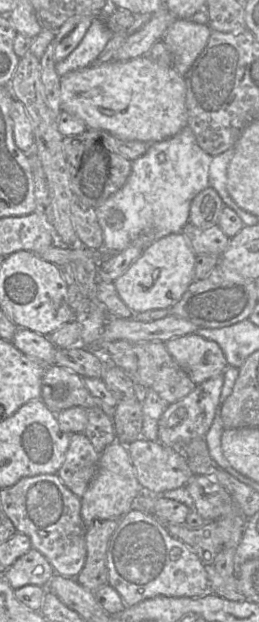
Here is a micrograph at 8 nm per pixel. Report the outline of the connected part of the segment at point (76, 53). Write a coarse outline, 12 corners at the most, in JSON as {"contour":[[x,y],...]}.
{"contour":[[95,17],[72,53],[56,63],[61,77],[91,65],[113,36]]}

